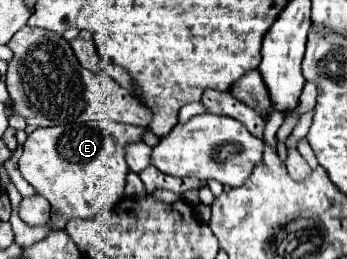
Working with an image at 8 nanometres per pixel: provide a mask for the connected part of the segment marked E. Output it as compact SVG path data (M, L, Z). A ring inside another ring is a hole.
M101 120L37 128L27 136L19 170L23 178L35 186L35 190L45 196L55 210L59 210L61 218L53 222L55 230L65 228L65 222L71 218L93 218L103 208L109 208L121 200L125 176L129 172L125 162L127 146L143 142L145 132L147 128Z

